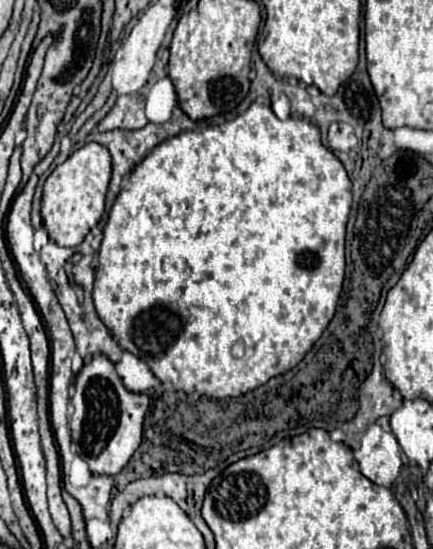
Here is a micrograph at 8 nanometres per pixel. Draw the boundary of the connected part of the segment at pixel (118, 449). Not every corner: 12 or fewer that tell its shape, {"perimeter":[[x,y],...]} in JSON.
{"perimeter":[[92,356],[74,376],[72,442],[116,476],[142,442],[146,394]]}

